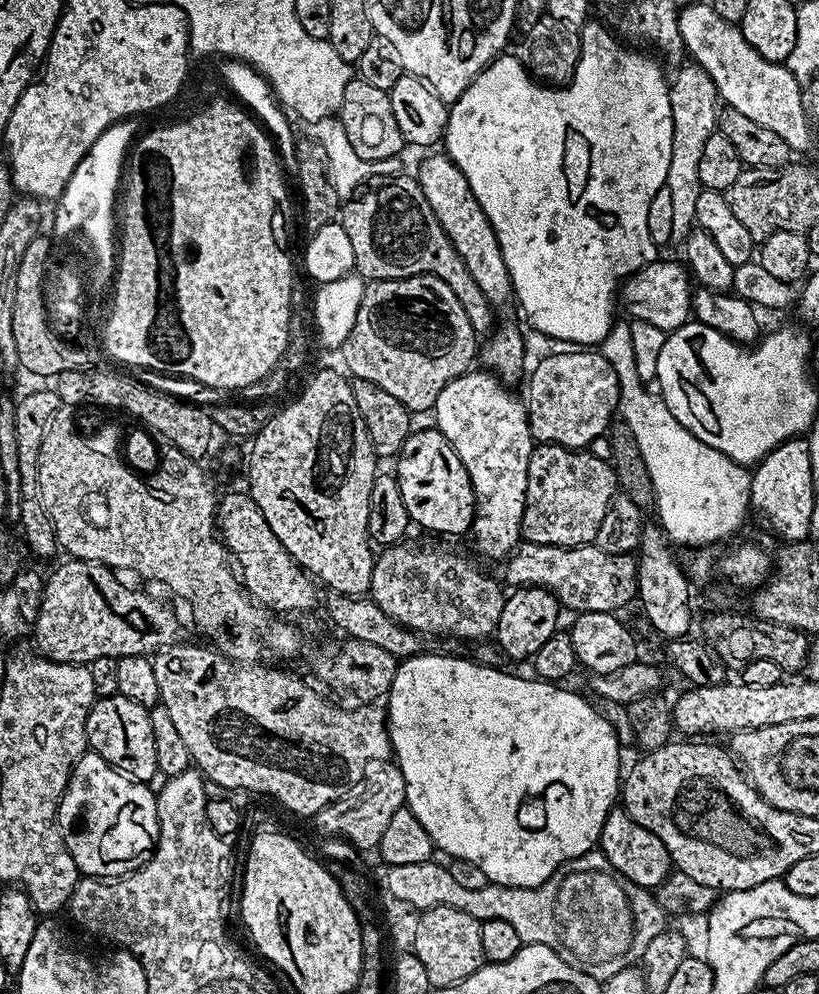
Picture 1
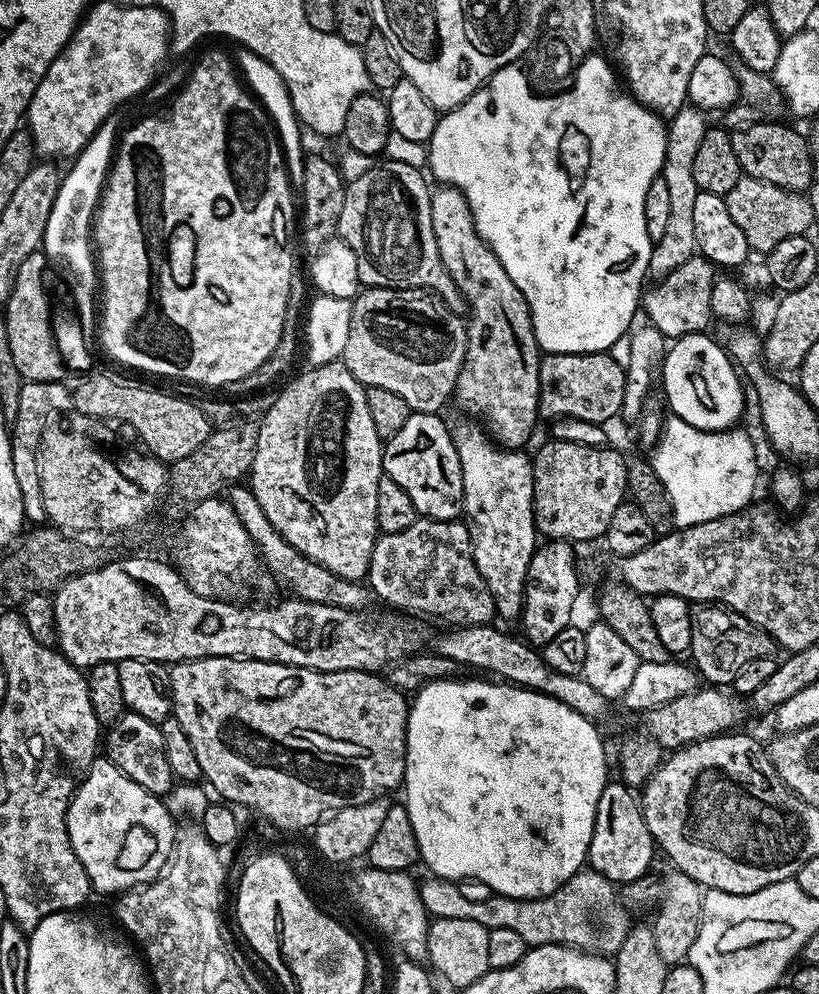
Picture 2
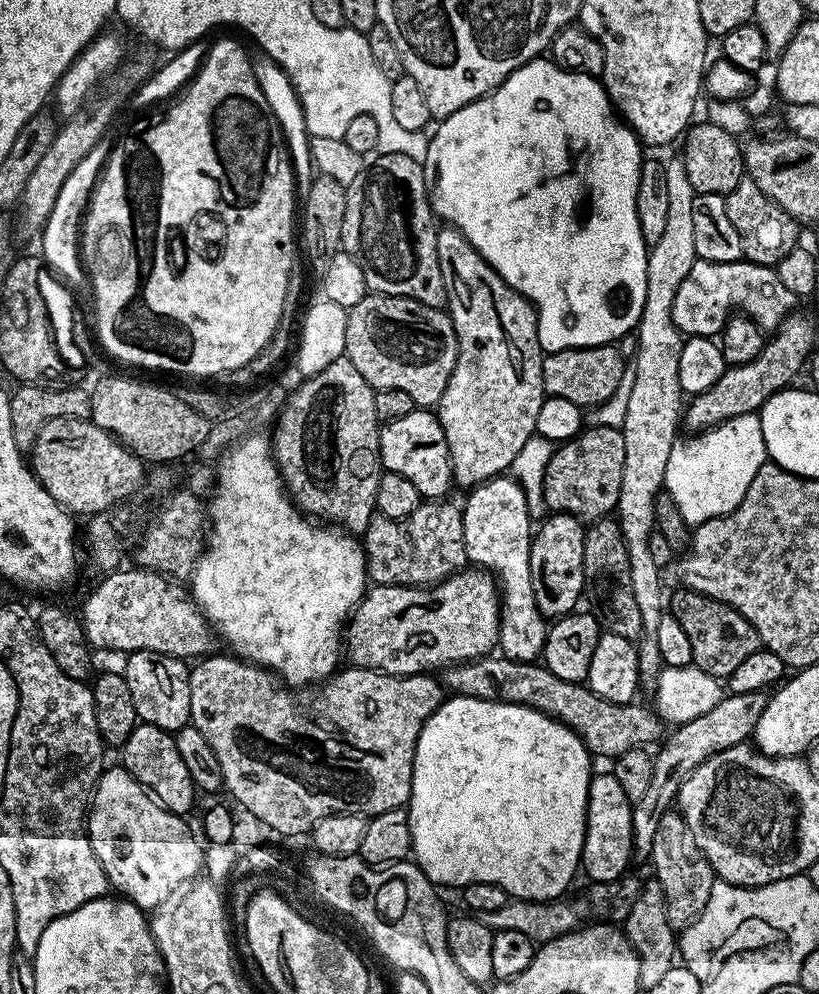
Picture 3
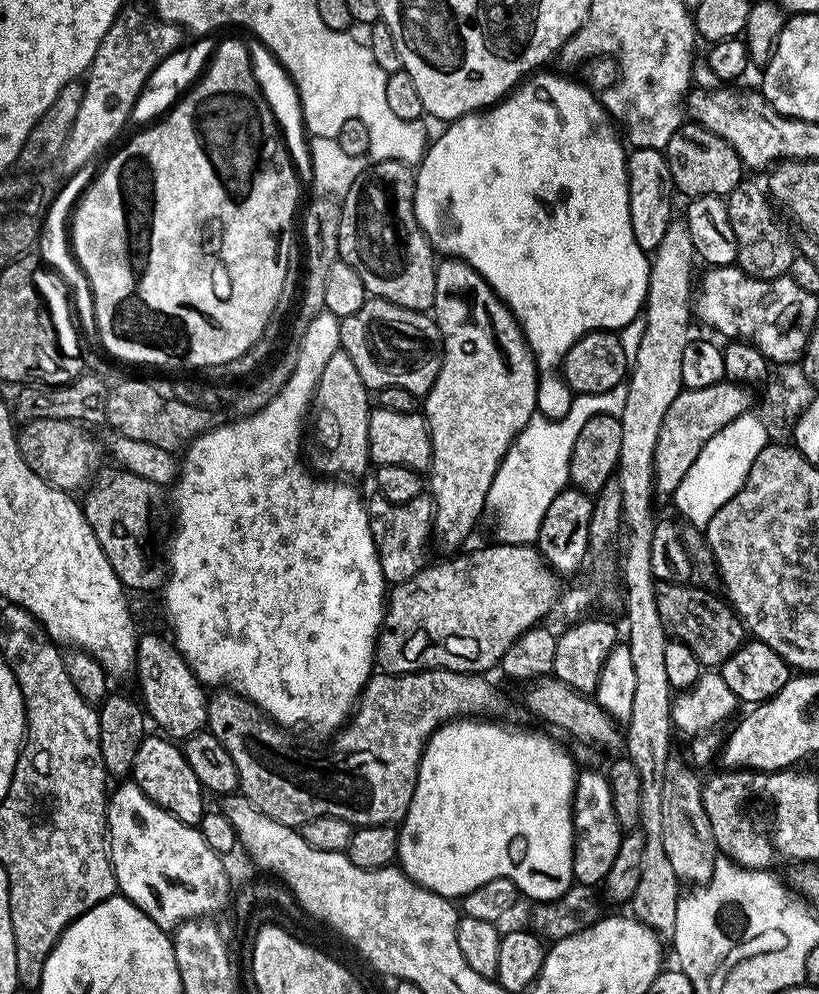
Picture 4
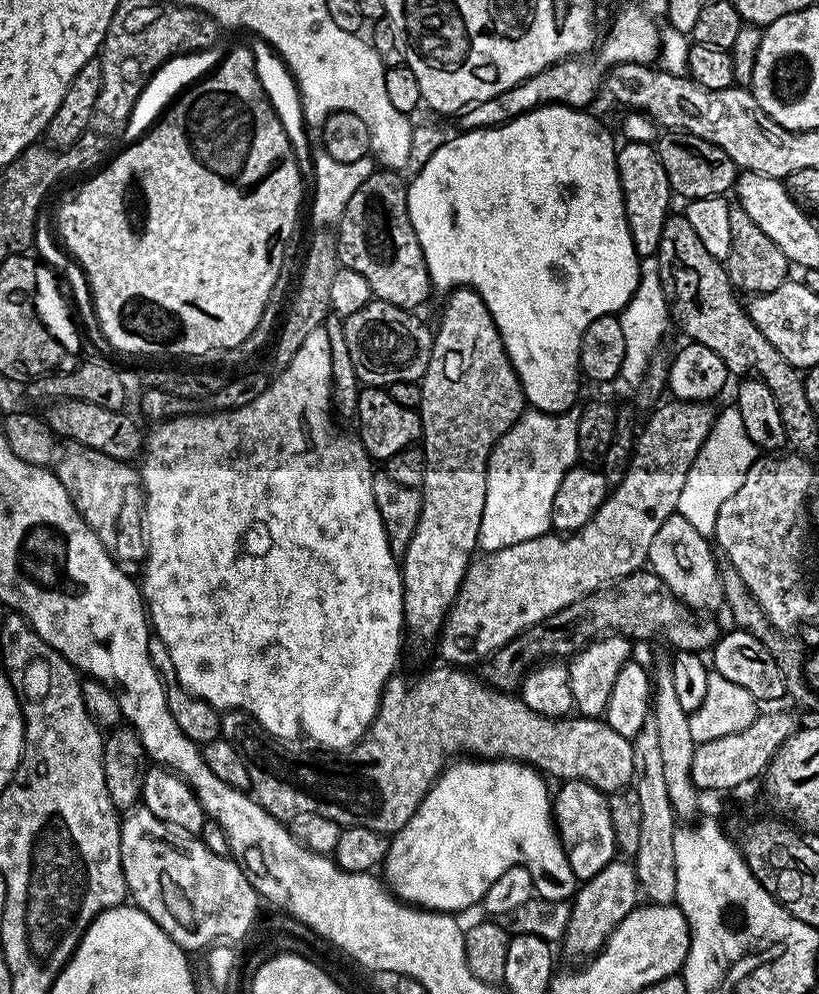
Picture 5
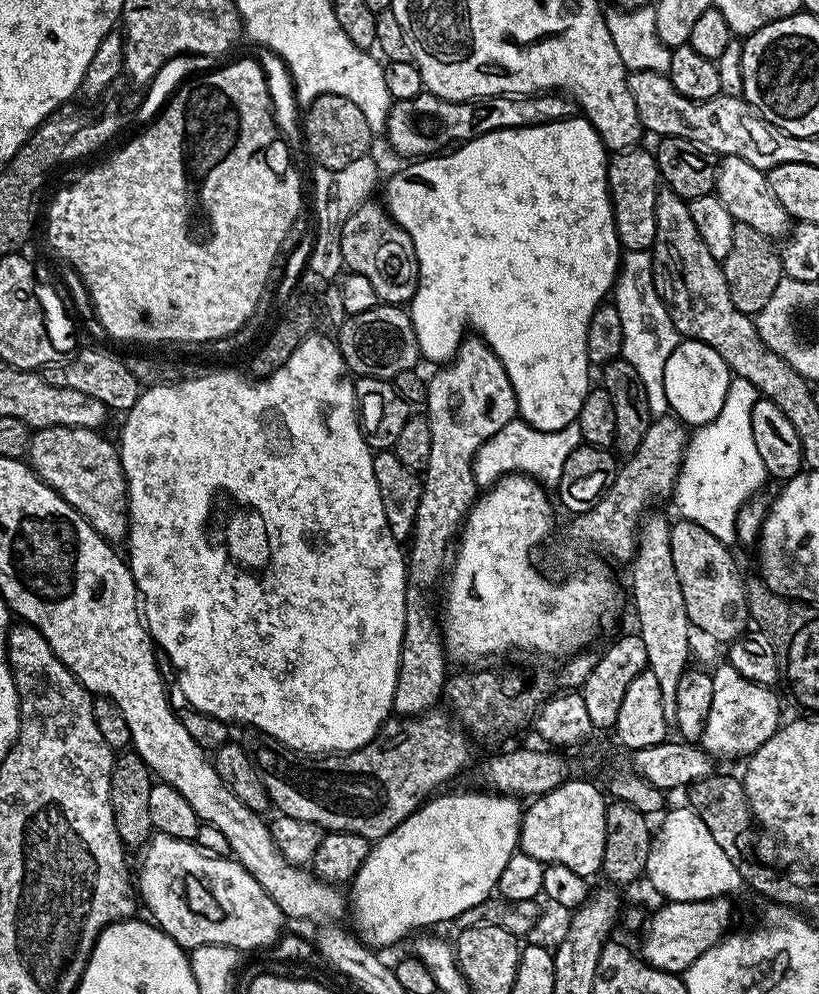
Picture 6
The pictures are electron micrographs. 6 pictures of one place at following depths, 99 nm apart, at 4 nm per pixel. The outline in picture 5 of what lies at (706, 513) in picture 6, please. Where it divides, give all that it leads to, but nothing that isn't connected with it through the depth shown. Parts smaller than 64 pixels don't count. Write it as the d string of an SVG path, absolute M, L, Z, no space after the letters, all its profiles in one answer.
M728 406L712 423L702 450L698 450L698 458L694 458L690 466L690 474L686 474L686 486L682 486L682 495L678 498L677 513L686 518L698 533L707 538L715 537L722 502L726 502L726 498L731 498L738 486L742 486L750 466L757 459L758 449L746 434L746 426L742 426L742 414L734 406Z

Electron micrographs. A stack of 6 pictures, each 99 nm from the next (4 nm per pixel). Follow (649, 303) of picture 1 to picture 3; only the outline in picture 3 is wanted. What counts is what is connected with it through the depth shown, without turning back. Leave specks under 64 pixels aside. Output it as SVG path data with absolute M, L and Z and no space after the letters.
M697 258L674 296L672 317L674 326L688 338L719 337L724 323L735 312L749 316L765 334L772 334L797 308L797 296L786 290L775 267L751 264L746 259L715 264Z

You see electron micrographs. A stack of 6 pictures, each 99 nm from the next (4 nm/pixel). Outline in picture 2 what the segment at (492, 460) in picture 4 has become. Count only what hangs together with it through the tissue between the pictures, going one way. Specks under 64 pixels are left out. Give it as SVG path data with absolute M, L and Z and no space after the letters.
M436 186L431 189L431 194L430 222L434 222L434 238L438 238L438 254L442 254L442 266L450 270L450 278L454 278L468 304L468 341L466 358L462 362L462 370L456 383L458 400L460 396L462 407L484 416L483 423L497 445L509 450L523 449L523 444L531 438L532 431L536 428L536 420L540 416L538 370L542 359L528 303L518 286L512 284L510 274L506 274L506 266L498 262L494 250L490 250L490 246L478 234L474 226L474 214L470 214L470 202L466 202L462 190L451 186Z

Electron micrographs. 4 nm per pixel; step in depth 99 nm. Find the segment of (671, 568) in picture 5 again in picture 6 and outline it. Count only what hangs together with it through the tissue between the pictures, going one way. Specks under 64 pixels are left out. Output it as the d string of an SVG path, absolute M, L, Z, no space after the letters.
M683 518L672 524L670 547L691 627L722 644L743 635L749 627L750 614L745 583L738 574L732 550L702 526Z

